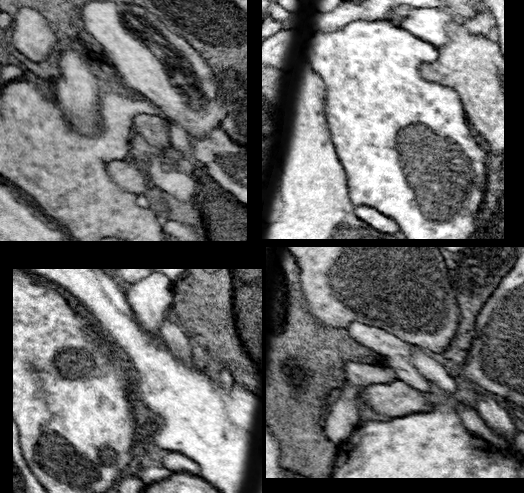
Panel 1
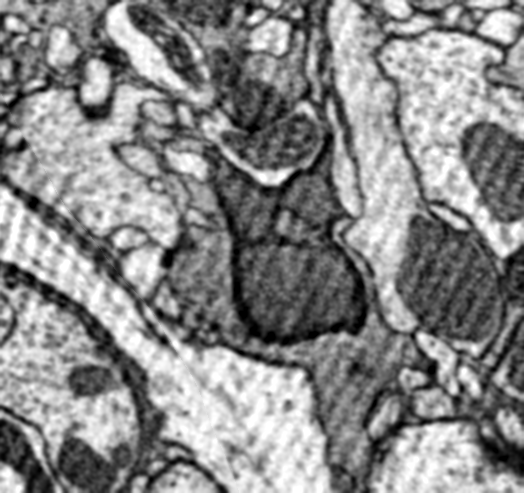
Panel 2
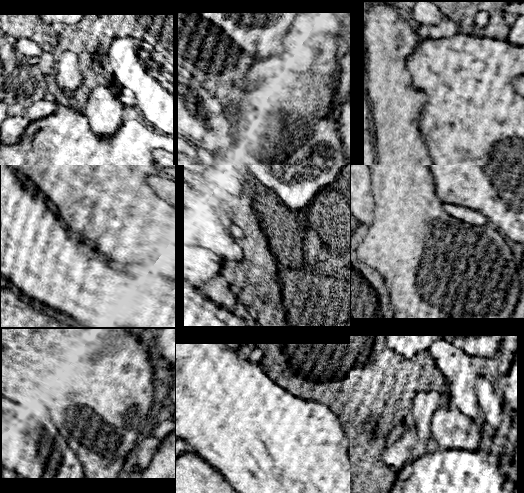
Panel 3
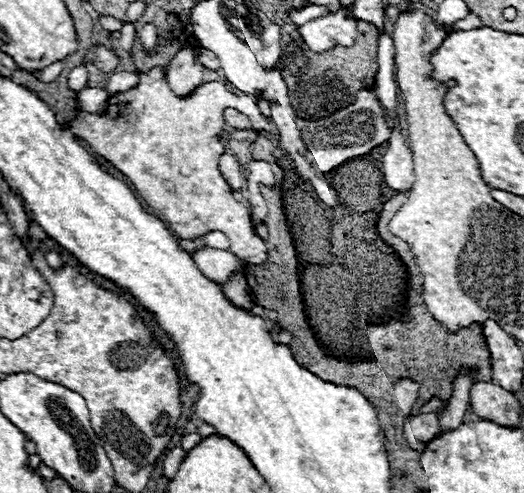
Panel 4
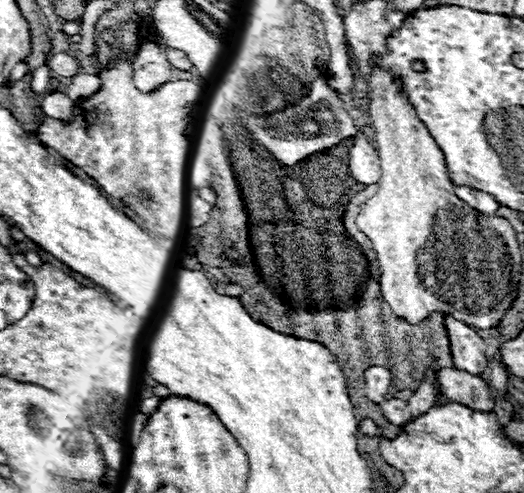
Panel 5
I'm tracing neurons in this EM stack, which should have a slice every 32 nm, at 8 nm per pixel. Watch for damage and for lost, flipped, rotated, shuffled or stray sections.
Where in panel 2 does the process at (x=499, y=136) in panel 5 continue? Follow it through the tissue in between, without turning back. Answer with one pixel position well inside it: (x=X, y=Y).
(x=473, y=144)

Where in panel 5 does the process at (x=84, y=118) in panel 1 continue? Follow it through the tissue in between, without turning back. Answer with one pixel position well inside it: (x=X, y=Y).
(x=153, y=71)

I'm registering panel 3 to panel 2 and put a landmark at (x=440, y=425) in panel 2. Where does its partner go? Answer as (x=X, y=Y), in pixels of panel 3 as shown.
(x=460, y=454)

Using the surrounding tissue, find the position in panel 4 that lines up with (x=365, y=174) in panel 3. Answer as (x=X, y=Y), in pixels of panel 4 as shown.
(x=407, y=156)

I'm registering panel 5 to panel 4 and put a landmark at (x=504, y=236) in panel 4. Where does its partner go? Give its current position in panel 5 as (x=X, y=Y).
(x=463, y=232)

